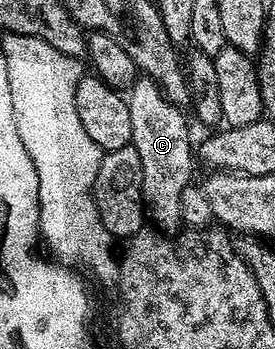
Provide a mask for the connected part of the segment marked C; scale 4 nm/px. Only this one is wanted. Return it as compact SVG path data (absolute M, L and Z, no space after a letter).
M148 76L138 77L137 83L133 86L132 90L128 91L127 101L129 103L129 111L131 112L131 136L133 137L132 146L135 148L135 152L139 152L139 161L143 163L143 192L145 193L145 201L147 203L148 209L162 222L163 225L169 226L177 217L183 214L180 204L180 193L183 192L185 186L190 185L191 178L189 178L189 173L193 170L193 158L195 162L195 154L189 151L189 126L185 123L185 118L183 115L182 107L174 106L173 103L169 102L165 98L165 94L161 91L160 86L157 85L154 79Z

